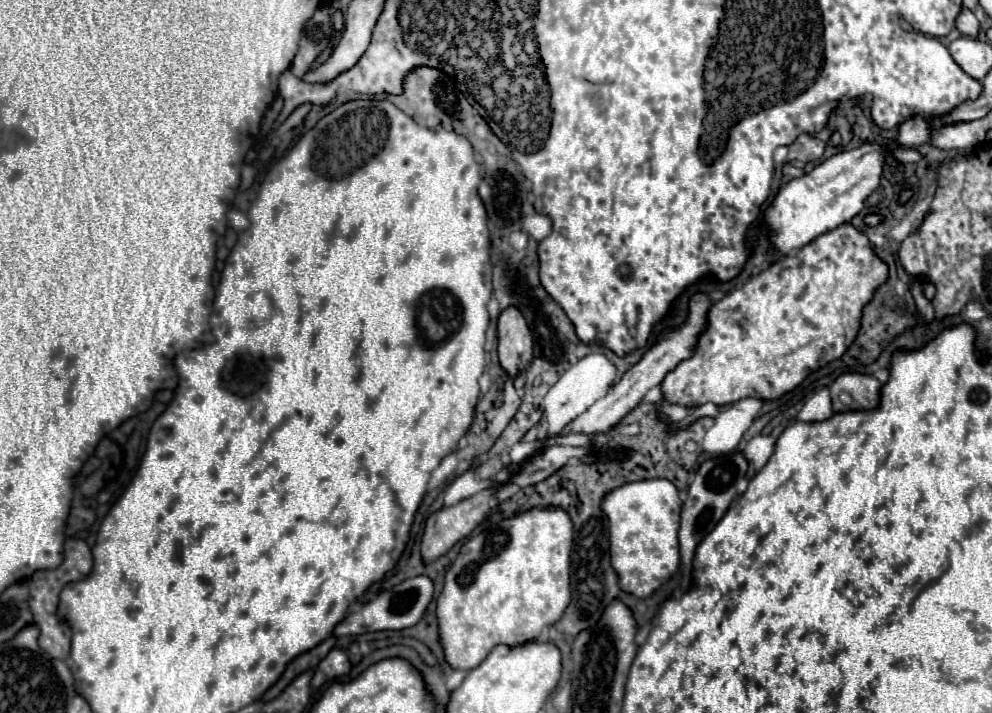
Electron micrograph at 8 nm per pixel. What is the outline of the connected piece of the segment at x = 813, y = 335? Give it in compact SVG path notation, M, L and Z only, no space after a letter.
M844 223L828 233L822 233L818 235L812 243L804 245L800 251L792 253L792 255L786 255L784 259L772 263L766 271L758 273L756 277L750 277L740 289L732 291L730 295L726 295L724 299L720 299L708 313L708 329L700 335L698 339L698 347L694 351L694 355L682 363L678 363L678 367L674 371L670 371L660 389L662 389L662 395L668 403L678 403L678 405L702 405L706 401L712 401L716 405L728 405L728 403L736 403L740 399L746 399L746 397L756 397L756 399L778 399L780 395L792 391L794 387L798 387L812 371L824 367L826 363L830 363L832 359L840 359L846 349L852 345L852 341L856 339L858 331L860 331L860 319L862 319L862 309L870 303L870 299L874 297L874 291L888 279L888 265L874 253L868 237L864 233L860 233L852 223Z

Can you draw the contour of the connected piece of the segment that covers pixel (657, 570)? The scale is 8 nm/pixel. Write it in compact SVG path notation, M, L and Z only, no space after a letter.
M668 479L626 483L604 497L602 511L610 519L610 557L620 575L620 587L636 597L650 597L678 571L678 527L682 499Z

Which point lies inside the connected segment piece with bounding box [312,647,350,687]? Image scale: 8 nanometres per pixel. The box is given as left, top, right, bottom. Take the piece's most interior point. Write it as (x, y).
(336, 663)

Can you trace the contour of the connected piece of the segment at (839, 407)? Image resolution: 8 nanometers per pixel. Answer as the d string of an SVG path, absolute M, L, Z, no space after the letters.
M844 373L840 375L828 389L832 397L834 411L848 411L848 397L850 409L872 409L878 405L882 383L864 373Z

